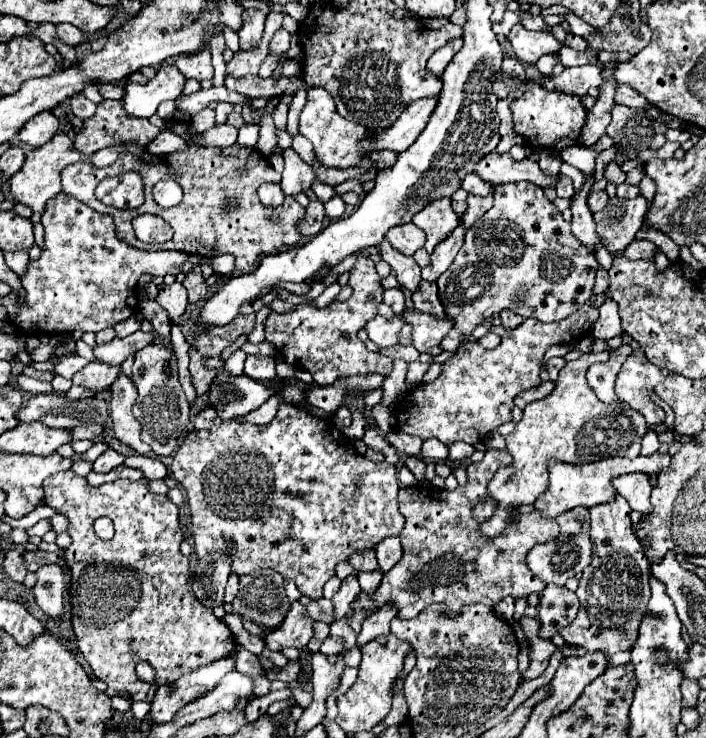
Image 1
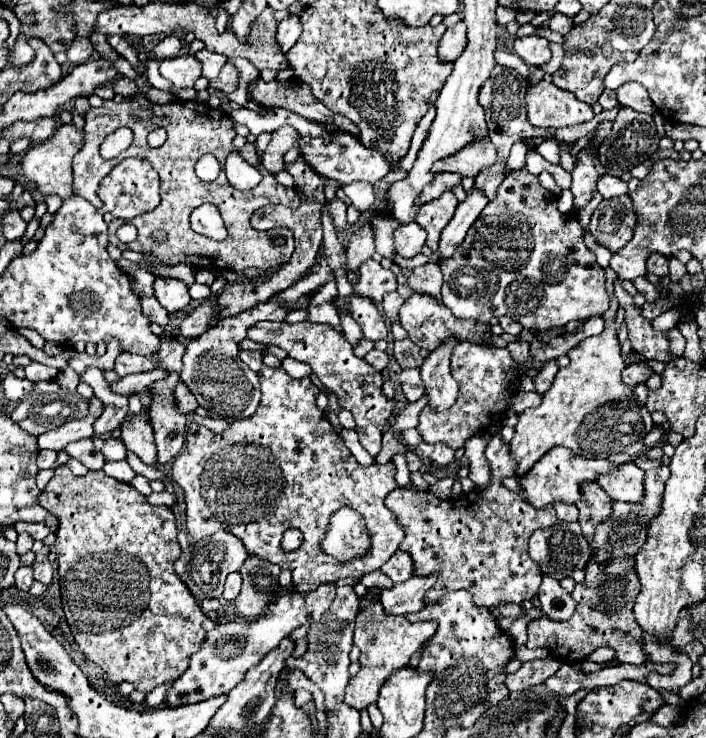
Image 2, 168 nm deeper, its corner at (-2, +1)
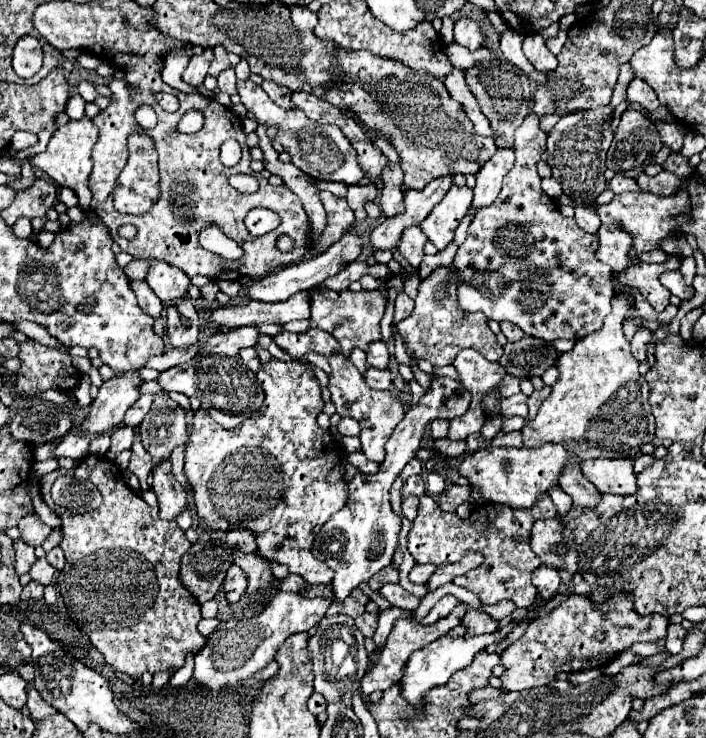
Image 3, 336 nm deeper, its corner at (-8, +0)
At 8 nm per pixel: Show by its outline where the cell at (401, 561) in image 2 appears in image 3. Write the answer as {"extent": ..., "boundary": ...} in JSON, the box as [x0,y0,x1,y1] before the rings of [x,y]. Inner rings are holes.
{"extent":[408,564,436,584],"boundary":[[[414,564],[414,568],[410,570],[408,578],[414,584],[426,584],[428,578],[434,574],[434,570],[436,570],[434,564]]]}

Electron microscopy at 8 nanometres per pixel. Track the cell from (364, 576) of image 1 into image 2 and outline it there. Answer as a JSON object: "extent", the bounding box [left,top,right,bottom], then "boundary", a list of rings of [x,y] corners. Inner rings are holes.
{"extent":[346,595,438,711],"boundary":[[[368,595],[362,599],[366,609],[358,613],[355,621],[353,641],[360,647],[360,671],[350,679],[346,687],[346,703],[358,711],[366,709],[370,703],[378,701],[382,683],[400,667],[408,665],[412,653],[416,653],[438,629],[438,621],[410,623],[406,617],[394,617],[384,613],[380,603],[368,601]]]}

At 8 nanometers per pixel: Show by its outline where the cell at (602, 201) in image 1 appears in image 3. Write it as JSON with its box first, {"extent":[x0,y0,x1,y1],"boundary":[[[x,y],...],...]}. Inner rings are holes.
{"extent":[608,174,640,194],"boundary":[[[616,174],[616,176],[608,182],[608,188],[610,188],[614,194],[620,194],[620,192],[624,192],[624,190],[630,190],[630,192],[638,192],[638,190],[640,190],[640,188],[636,186],[636,180],[630,180],[630,178],[622,176],[622,174]]]}

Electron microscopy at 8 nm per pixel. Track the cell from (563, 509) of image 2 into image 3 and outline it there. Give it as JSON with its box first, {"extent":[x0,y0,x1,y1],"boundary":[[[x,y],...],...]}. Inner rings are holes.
{"extent":[548,488,572,518],"boundary":[[[552,488],[552,490],[548,492],[548,496],[550,496],[552,502],[556,504],[556,510],[558,510],[558,516],[560,516],[560,518],[564,518],[564,516],[572,510],[572,500],[570,500],[570,496],[568,496],[564,490]]]}

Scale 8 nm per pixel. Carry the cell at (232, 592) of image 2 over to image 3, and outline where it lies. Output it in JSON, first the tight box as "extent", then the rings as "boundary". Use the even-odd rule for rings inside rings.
{"extent":[222,566,246,602],"boundary":[[[232,566],[228,570],[226,580],[222,584],[222,590],[224,590],[224,596],[226,596],[228,602],[238,602],[244,596],[244,592],[246,592],[246,576],[238,566]]]}

